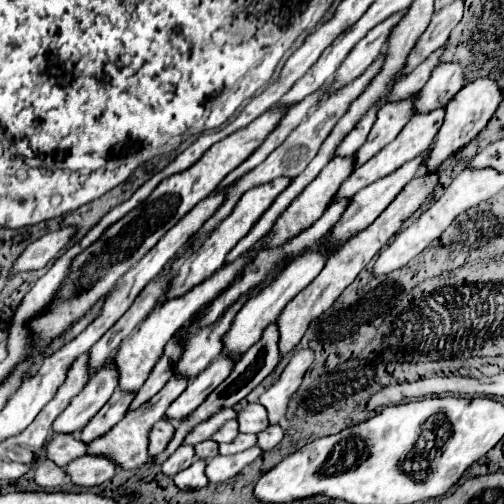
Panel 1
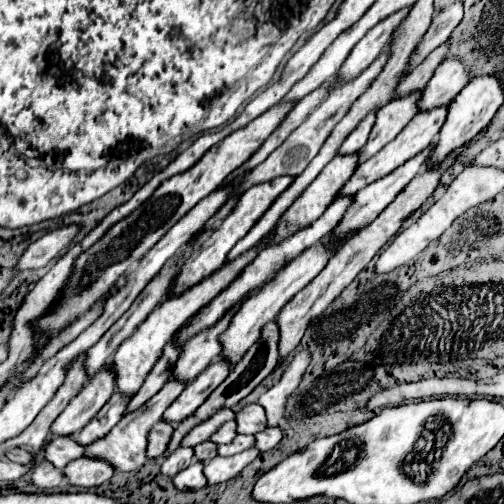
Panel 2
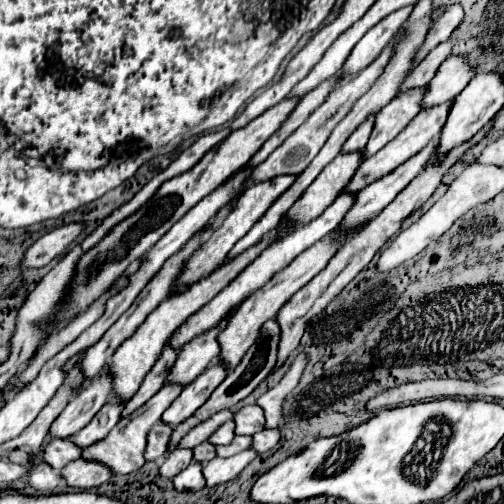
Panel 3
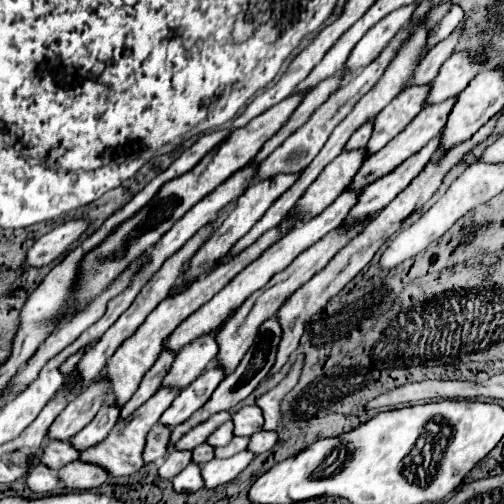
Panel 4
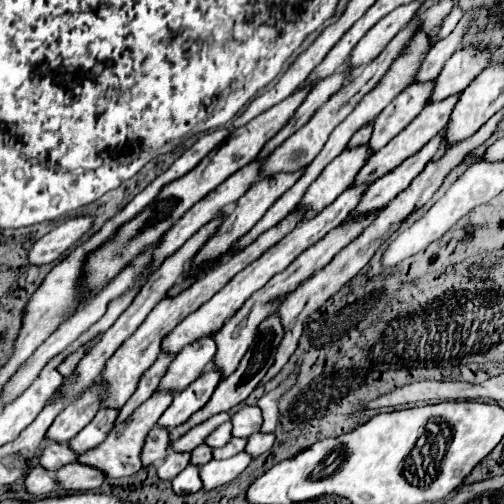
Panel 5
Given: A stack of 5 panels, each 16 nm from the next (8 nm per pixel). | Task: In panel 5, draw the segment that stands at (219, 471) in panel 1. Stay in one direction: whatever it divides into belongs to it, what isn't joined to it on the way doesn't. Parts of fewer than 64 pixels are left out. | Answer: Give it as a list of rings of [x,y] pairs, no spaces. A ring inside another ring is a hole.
[[[240,452],[226,460],[210,460],[200,468],[200,478],[204,482],[204,488],[212,490],[232,482],[250,464],[250,460],[252,456],[248,456],[248,452]]]

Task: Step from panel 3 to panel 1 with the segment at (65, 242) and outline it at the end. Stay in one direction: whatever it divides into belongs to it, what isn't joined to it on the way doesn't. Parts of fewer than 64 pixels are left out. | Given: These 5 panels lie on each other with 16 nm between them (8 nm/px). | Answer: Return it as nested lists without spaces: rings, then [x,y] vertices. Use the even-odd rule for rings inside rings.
[[[62,228],[62,230],[56,230],[56,232],[48,232],[40,240],[32,242],[20,254],[20,258],[12,264],[10,272],[20,274],[20,272],[44,268],[50,260],[54,260],[66,248],[66,244],[70,242],[72,236],[74,236],[74,228]]]

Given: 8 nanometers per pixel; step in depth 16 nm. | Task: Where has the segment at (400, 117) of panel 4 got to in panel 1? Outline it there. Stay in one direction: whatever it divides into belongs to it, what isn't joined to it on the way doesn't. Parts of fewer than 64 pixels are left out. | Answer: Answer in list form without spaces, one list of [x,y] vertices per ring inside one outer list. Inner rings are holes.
[[[412,100],[396,102],[396,104],[384,104],[380,108],[378,118],[368,134],[368,140],[364,146],[354,154],[356,156],[356,168],[360,168],[364,162],[368,162],[372,156],[376,156],[392,138],[398,136],[398,132],[404,128],[404,124],[412,118]]]

